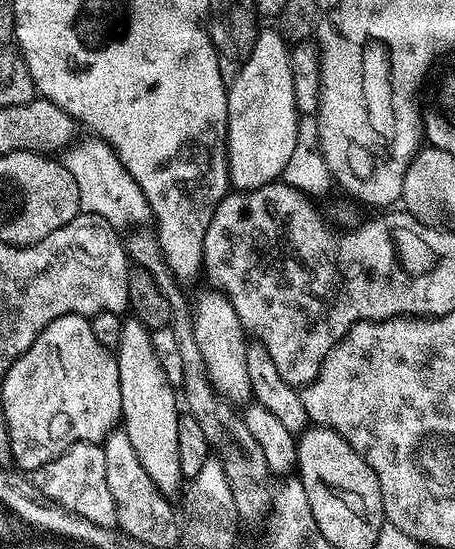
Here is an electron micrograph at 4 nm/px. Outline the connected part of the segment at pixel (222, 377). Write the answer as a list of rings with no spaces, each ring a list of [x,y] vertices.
[[[219,290],[206,291],[193,304],[193,338],[201,346],[201,358],[205,358],[205,370],[216,392],[236,406],[246,405],[252,399],[249,369],[245,367],[249,337],[229,298]]]

